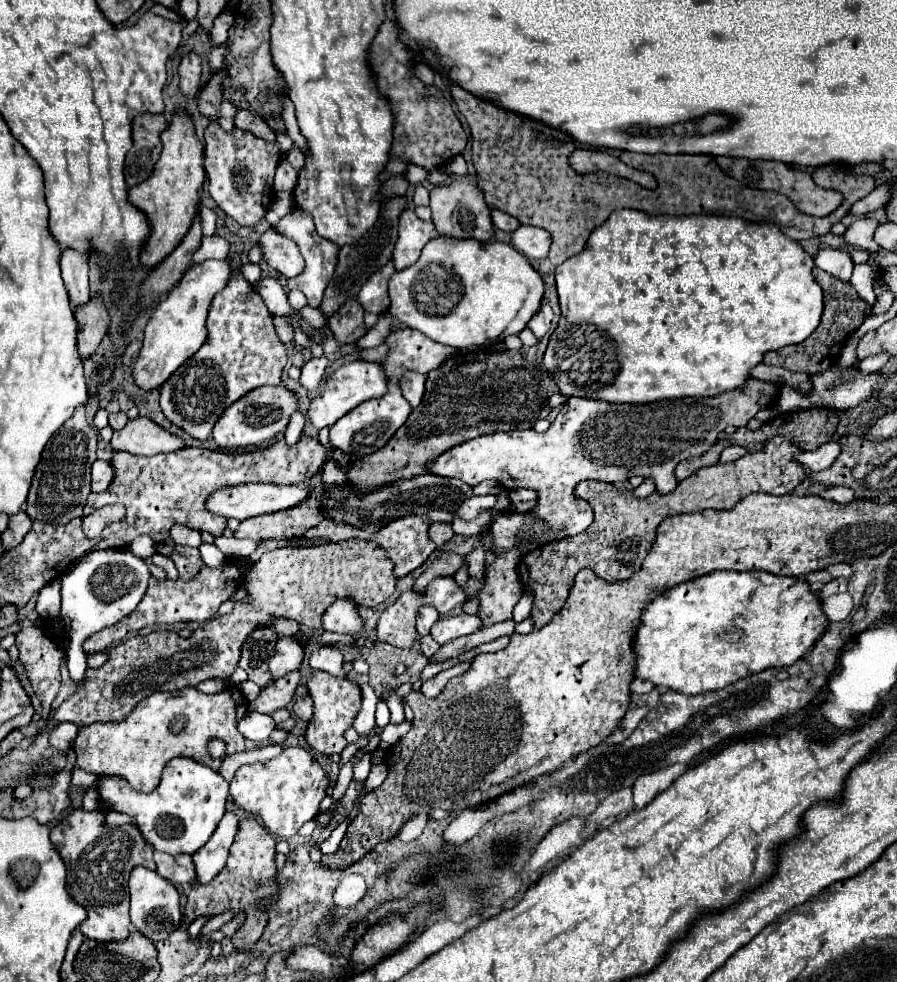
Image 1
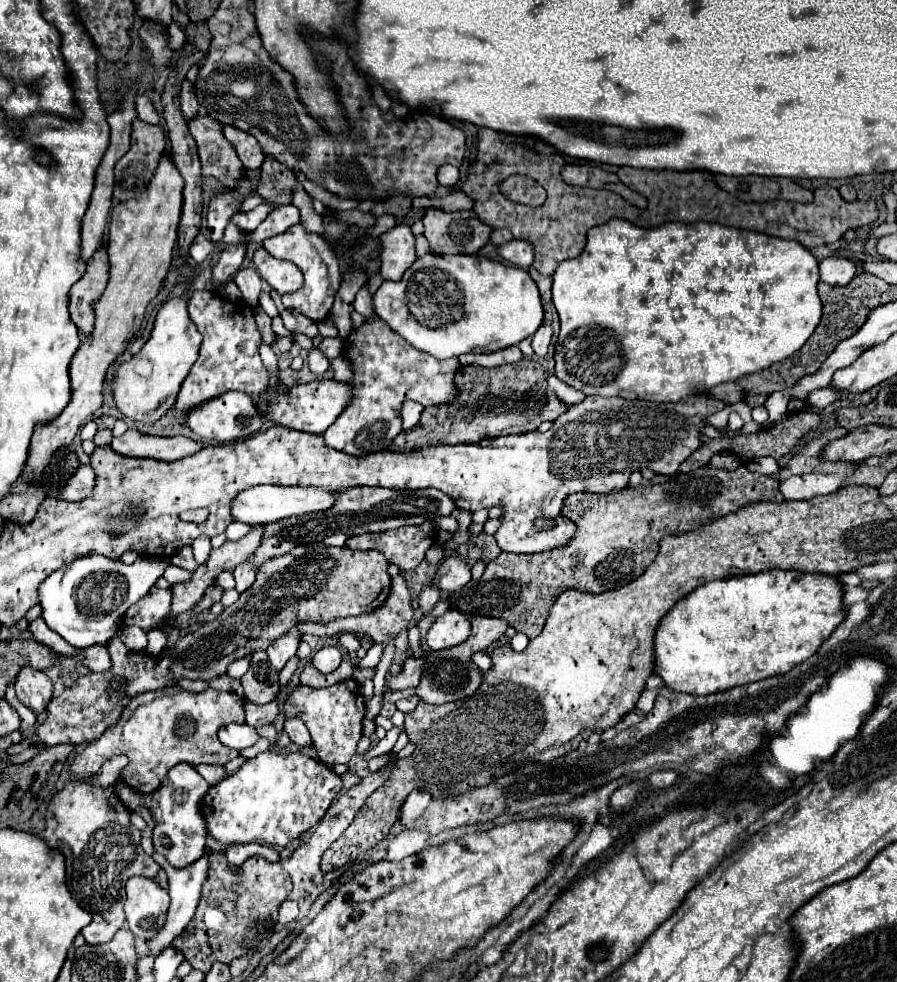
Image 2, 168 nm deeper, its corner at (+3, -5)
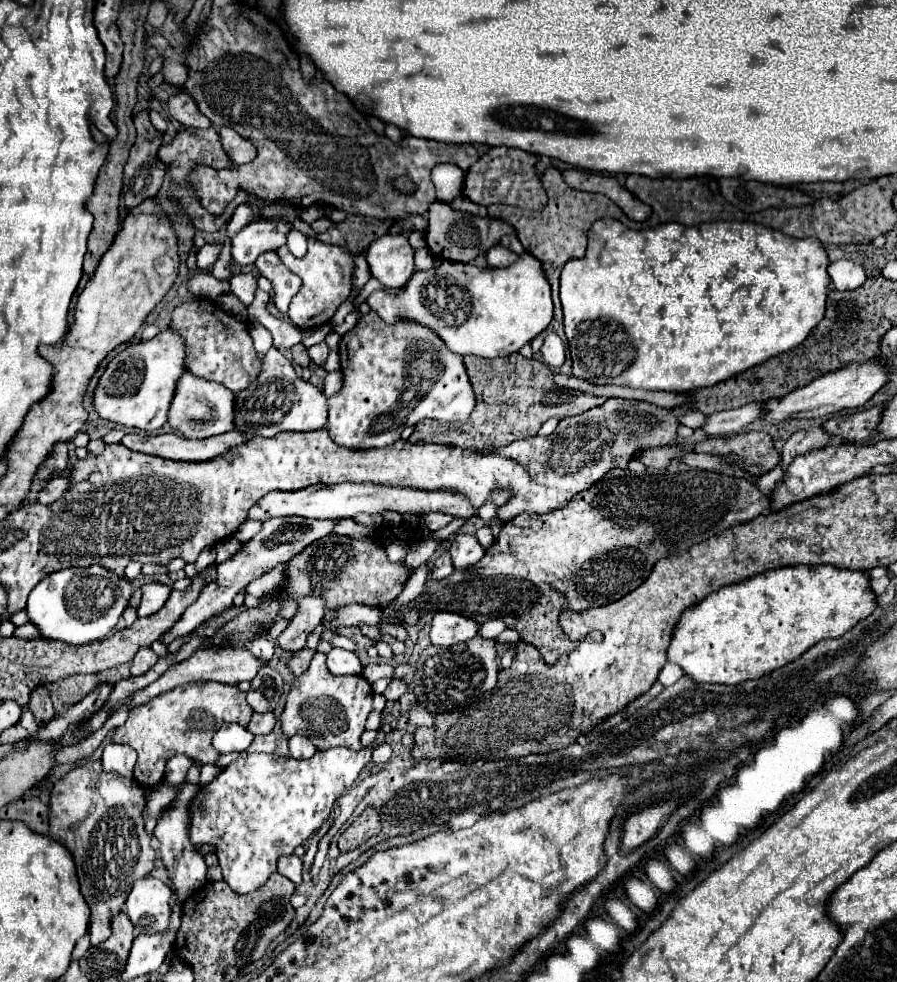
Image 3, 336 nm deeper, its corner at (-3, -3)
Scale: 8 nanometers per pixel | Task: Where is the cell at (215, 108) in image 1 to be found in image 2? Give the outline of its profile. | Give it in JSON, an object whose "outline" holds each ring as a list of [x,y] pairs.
{"outline":[[[209,115],[189,119],[189,131],[197,143],[201,167],[205,177],[215,177],[223,187],[233,185],[235,177],[245,173],[235,149],[223,135],[223,125]]]}

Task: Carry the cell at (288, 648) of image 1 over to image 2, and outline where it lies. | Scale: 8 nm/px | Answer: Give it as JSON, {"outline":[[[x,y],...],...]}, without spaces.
{"outline":[[[287,633],[287,635],[283,635],[283,637],[279,637],[271,643],[271,649],[267,649],[267,655],[269,655],[271,665],[277,671],[281,671],[285,667],[285,663],[295,655],[295,651],[299,647],[299,641],[301,641],[301,637],[295,637],[295,635]]]}

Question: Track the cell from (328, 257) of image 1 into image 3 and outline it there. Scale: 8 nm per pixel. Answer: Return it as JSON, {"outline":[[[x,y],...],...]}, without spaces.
{"outline":[[[309,237],[309,249],[307,255],[297,259],[289,253],[287,247],[281,247],[281,251],[277,251],[279,259],[285,263],[285,267],[289,271],[293,271],[295,275],[301,277],[303,285],[301,291],[293,297],[291,305],[289,305],[289,319],[293,325],[297,325],[299,329],[313,329],[313,327],[321,327],[325,323],[329,323],[329,319],[335,315],[337,307],[349,297],[353,285],[351,285],[351,277],[353,277],[353,257],[347,249],[343,247],[335,247],[335,245],[327,245],[321,243],[315,237]]]}

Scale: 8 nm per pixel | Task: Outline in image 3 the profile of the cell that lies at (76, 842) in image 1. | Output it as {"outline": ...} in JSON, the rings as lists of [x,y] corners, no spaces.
{"outline":[[[87,761],[55,781],[49,809],[49,835],[61,841],[75,859],[81,893],[91,909],[91,945],[99,945],[111,935],[109,915],[121,911],[133,883],[147,877],[157,859],[157,853],[149,845],[151,835],[145,831],[141,817],[145,809],[143,787],[133,777],[125,779],[117,773],[103,771],[101,761]]]}

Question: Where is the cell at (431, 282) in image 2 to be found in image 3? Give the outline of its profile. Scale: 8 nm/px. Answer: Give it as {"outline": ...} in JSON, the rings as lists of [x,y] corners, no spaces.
{"outline":[[[521,253],[517,263],[505,267],[505,269],[479,269],[473,265],[461,265],[461,263],[449,263],[443,261],[439,269],[427,269],[427,271],[415,271],[409,283],[405,285],[401,295],[389,295],[383,289],[371,293],[365,303],[385,321],[395,323],[399,319],[409,319],[417,323],[425,323],[431,327],[445,345],[457,353],[457,355],[477,355],[483,359],[495,359],[495,357],[509,357],[511,353],[517,353],[523,345],[527,345],[531,339],[535,339],[539,333],[547,329],[547,325],[553,319],[553,303],[551,303],[551,287],[545,277],[543,265],[539,259],[535,259],[529,253]]]}

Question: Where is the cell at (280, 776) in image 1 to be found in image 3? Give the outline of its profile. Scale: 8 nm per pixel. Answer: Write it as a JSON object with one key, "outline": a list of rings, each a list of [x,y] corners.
{"outline":[[[373,745],[363,747],[361,751],[351,751],[347,747],[317,751],[317,755],[303,761],[267,753],[247,753],[223,767],[221,773],[211,783],[201,787],[191,799],[189,839],[193,845],[211,845],[215,849],[213,853],[219,859],[223,879],[235,893],[251,893],[263,887],[269,875],[277,871],[279,857],[293,855],[295,847],[303,845],[309,835],[323,825],[323,821],[331,815],[335,799],[355,783],[359,771],[371,761],[371,753]]]}

